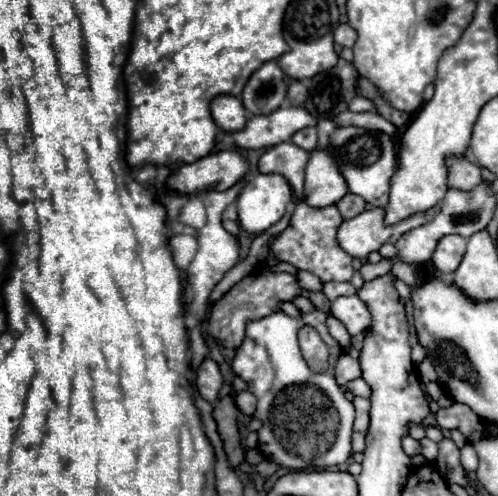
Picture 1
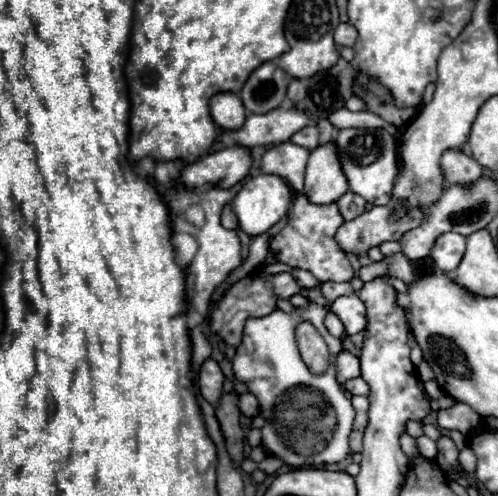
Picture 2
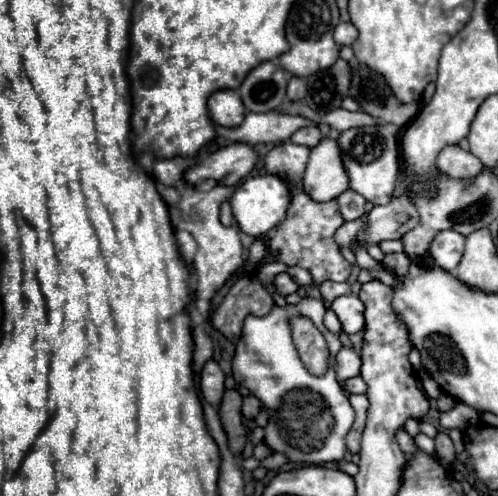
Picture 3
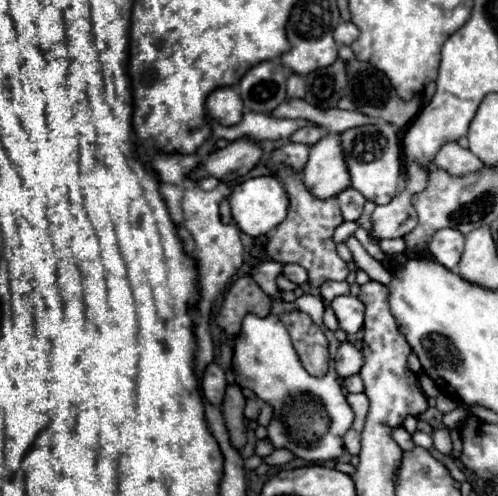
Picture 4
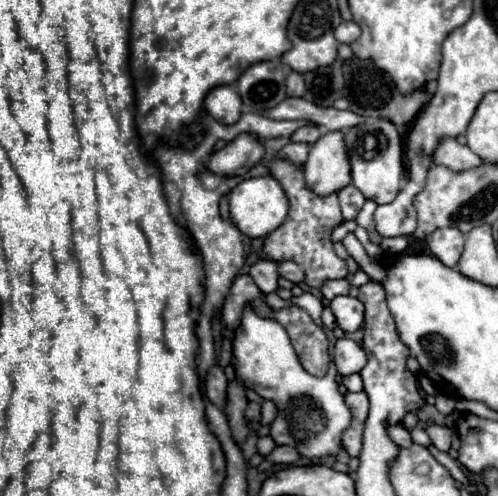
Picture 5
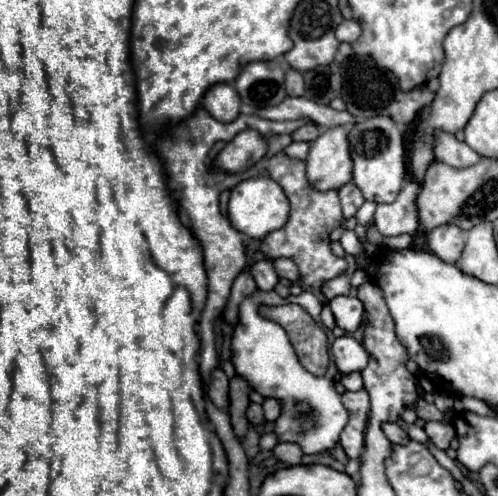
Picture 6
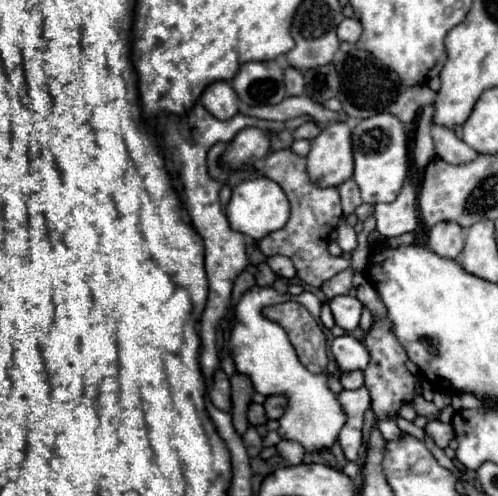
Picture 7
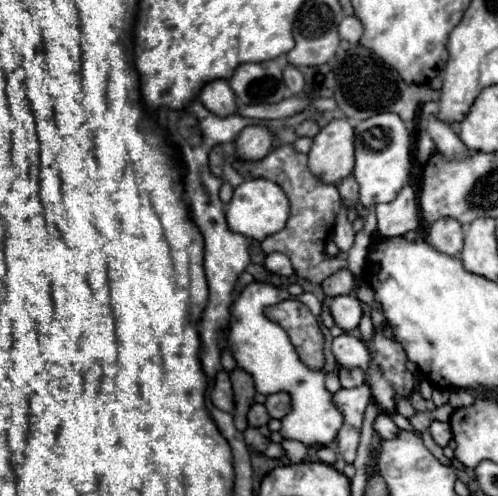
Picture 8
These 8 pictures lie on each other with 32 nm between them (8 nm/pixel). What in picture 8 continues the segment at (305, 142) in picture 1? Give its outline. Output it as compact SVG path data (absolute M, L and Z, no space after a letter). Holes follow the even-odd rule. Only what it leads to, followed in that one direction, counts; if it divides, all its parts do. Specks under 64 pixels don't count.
M304 120L298 128L296 128L296 134L298 136L316 136L320 130L320 124L316 120Z

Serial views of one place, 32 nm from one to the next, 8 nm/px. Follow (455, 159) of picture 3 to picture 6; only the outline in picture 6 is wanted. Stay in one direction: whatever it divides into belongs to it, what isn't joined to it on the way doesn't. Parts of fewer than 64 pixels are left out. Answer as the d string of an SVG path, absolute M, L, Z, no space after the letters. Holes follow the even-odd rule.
M434 132L434 158L454 168L466 168L480 160L480 156L472 152L468 144L456 140L456 136L450 132Z

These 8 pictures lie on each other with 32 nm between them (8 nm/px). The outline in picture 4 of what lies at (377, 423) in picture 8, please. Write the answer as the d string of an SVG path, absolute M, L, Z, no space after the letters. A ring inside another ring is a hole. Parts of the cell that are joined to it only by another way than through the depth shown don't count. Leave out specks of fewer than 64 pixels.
M398 426L392 430L392 438L396 440L396 444L402 448L402 450L412 450L414 448L414 442L412 442L412 436L404 430L404 426Z

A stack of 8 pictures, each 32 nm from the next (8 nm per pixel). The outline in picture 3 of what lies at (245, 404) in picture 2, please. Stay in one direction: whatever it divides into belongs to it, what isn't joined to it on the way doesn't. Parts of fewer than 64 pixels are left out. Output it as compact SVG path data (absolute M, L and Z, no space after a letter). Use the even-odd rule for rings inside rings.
M246 396L246 398L244 398L242 412L244 412L244 416L246 416L246 418L254 420L254 418L258 416L258 412L260 412L260 400L258 400L258 398L254 398L254 396Z

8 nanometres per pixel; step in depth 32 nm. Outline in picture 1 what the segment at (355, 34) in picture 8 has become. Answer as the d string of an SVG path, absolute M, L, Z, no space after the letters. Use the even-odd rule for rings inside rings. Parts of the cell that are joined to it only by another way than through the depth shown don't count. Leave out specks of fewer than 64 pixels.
M340 24L334 32L334 42L340 46L348 46L352 48L356 42L356 30L350 24Z

